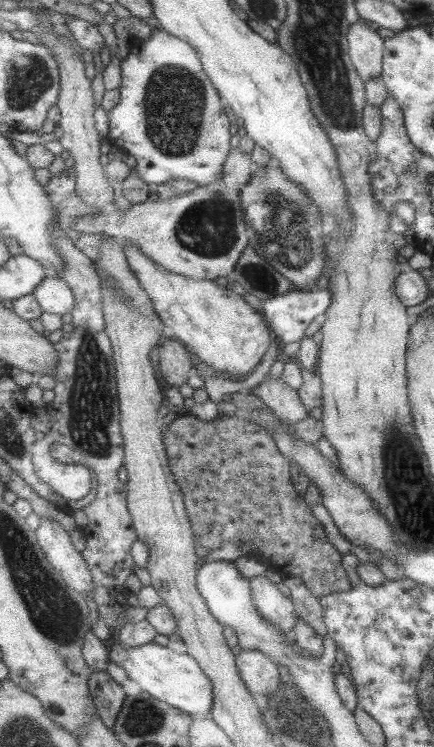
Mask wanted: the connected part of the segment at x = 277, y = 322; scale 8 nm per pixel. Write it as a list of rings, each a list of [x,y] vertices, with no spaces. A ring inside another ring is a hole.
[[[292,288],[281,296],[262,301],[262,311],[277,340],[291,344],[305,338],[305,330],[313,320],[323,318],[333,304],[333,293],[327,289]]]

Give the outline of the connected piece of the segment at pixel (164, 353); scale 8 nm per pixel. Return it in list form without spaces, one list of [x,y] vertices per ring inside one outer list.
[[[171,334],[158,347],[162,377],[173,388],[187,383],[193,373],[193,358],[187,347],[181,339]]]

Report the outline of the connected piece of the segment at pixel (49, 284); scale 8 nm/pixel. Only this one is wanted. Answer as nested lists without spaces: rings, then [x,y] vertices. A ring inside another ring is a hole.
[[[48,276],[34,292],[44,311],[49,313],[71,313],[76,306],[76,296],[69,283],[59,276]]]

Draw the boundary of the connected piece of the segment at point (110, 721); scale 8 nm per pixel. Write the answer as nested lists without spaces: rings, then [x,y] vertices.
[[[94,671],[90,675],[90,690],[101,718],[107,727],[114,729],[128,697],[123,686],[115,682],[107,671]]]

